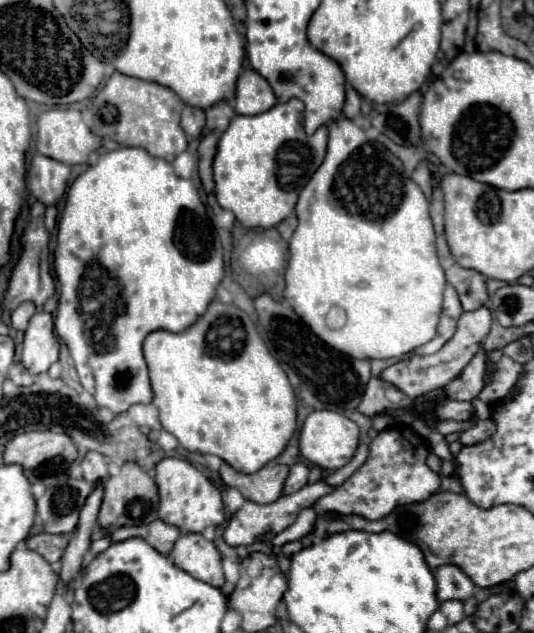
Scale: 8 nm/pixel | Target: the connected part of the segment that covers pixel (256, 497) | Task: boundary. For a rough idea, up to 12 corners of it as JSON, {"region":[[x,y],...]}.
{"region":[[222,463],[220,477],[244,499],[272,503],[282,495],[286,465],[246,475]]}

